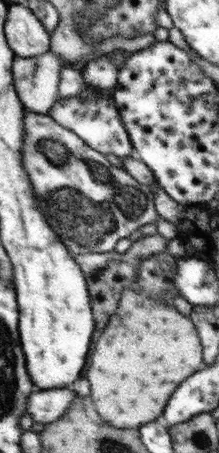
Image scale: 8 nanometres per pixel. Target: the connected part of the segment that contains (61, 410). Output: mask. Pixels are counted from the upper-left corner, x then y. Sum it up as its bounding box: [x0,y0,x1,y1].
[27,387,77,426]

